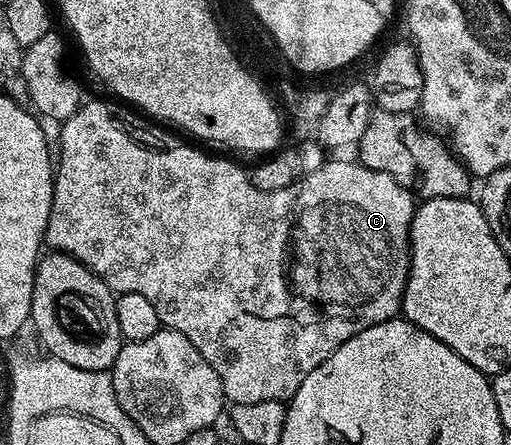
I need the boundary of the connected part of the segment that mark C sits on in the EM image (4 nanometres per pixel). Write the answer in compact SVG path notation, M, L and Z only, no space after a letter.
M88 98L86 102L79 106L77 113L73 113L73 117L62 120L60 126L63 128L59 131L59 147L57 143L57 170L55 171L55 188L53 189L51 212L47 222L46 246L51 251L61 251L63 254L72 255L77 261L81 261L93 274L101 277L101 281L105 281L105 285L111 288L112 292L119 295L141 293L141 297L146 297L153 304L153 309L157 309L160 324L166 330L176 331L185 337L189 337L189 341L193 341L193 349L197 349L197 353L201 353L201 357L205 357L205 361L209 361L209 365L213 365L213 373L217 373L217 377L221 377L223 393L228 404L269 401L270 399L289 401L295 396L297 389L301 389L301 381L305 381L305 377L309 377L309 373L313 373L313 369L317 369L317 365L321 365L321 361L328 359L341 344L349 341L349 337L357 337L357 333L361 333L373 325L381 325L400 314L403 306L405 285L411 268L411 222L415 216L417 199L412 192L401 186L396 179L389 177L389 173L377 173L377 169L369 169L358 161L346 163L343 159L335 159L332 163L331 160L324 161L316 171L303 176L302 179L298 179L293 185L289 185L285 189L262 191L254 187L251 183L250 174L246 170L242 171L237 164L230 163L227 159L218 159L215 155L206 155L205 152L198 151L197 148L190 147L187 143L175 143L174 137L170 135L170 133L172 134L170 130L167 130L168 132L154 131L153 128L146 127L143 123L134 123L131 119L119 120L118 113L111 111L109 104L102 103L99 99L90 99Z

